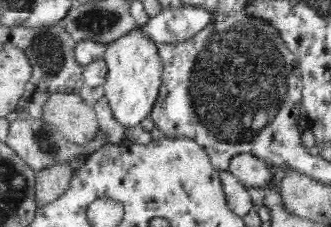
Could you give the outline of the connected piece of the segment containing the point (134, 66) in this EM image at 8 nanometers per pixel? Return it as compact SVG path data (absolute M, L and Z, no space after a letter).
M136 28L117 41L108 44L104 58L108 62L108 77L104 82L104 95L108 98L109 106L116 120L123 129L132 131L140 127L146 119L150 119L152 109L158 101L162 85L162 62L157 54L157 46L149 43L139 35Z

